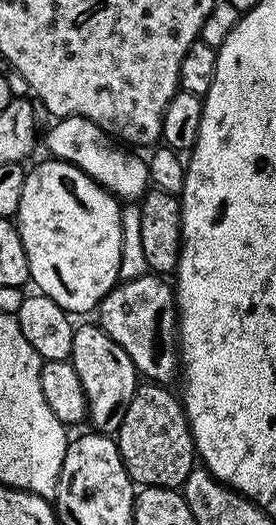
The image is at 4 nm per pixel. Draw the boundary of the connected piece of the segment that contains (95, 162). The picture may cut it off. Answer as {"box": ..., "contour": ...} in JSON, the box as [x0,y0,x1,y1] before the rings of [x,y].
{"box":[47,117,147,199],"contour":[[[60,117],[54,124],[47,133],[47,149],[52,158],[76,165],[116,198],[139,199],[147,192],[147,163],[142,156],[139,158],[135,154],[138,152],[128,151],[122,144],[117,143],[116,138],[109,136],[87,117]]]}

